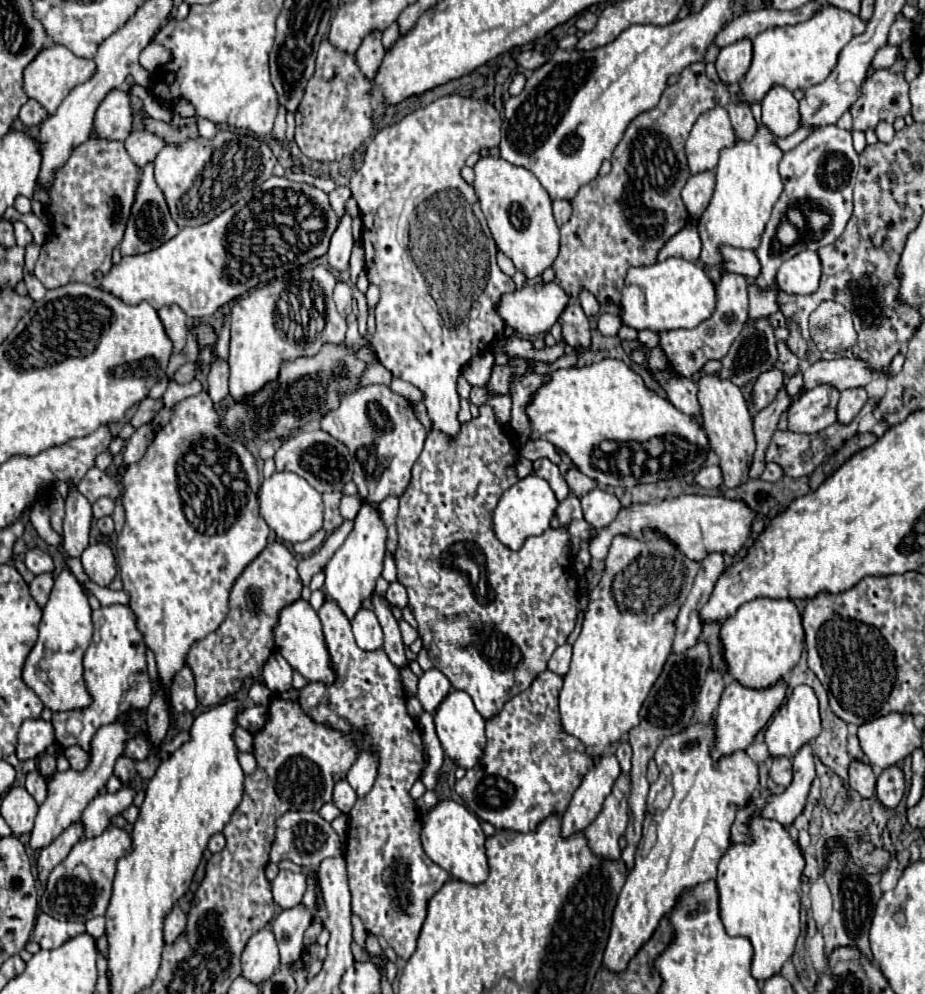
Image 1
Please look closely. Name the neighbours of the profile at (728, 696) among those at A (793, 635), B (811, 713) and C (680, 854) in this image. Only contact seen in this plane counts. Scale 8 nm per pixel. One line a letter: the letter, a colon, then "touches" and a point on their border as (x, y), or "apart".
A: touches (757, 688)
B: touches (777, 709)
C: touches (713, 745)

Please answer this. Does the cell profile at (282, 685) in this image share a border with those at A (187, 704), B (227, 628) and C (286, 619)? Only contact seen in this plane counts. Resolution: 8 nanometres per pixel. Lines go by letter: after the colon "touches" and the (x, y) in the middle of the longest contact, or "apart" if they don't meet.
A: apart
B: touches (265, 663)
C: touches (285, 659)

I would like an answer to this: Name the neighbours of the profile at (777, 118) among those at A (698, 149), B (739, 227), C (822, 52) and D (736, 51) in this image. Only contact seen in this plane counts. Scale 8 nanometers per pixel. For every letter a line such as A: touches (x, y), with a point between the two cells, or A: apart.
A: apart
B: touches (770, 131)
C: touches (773, 87)
D: apart

